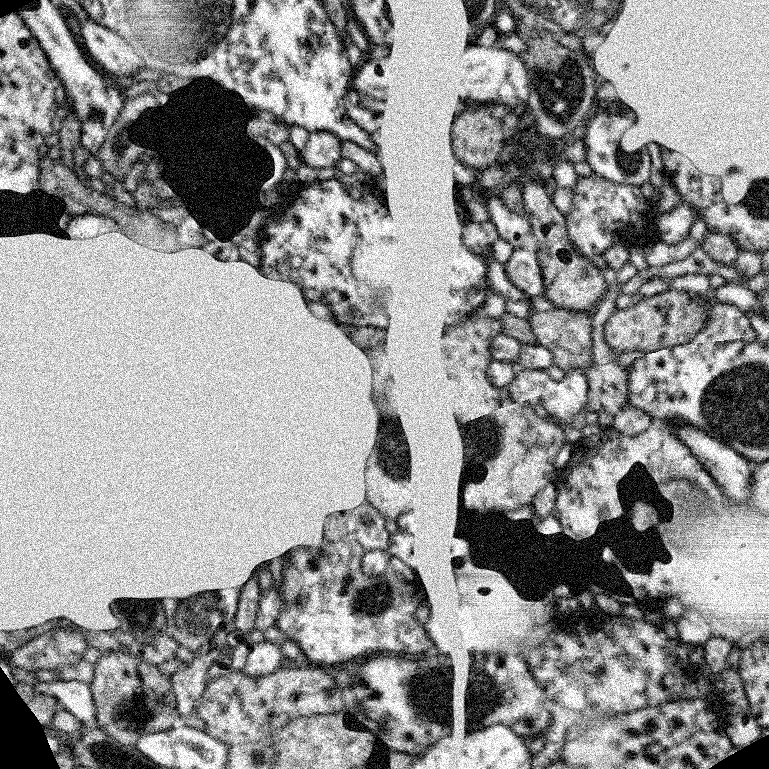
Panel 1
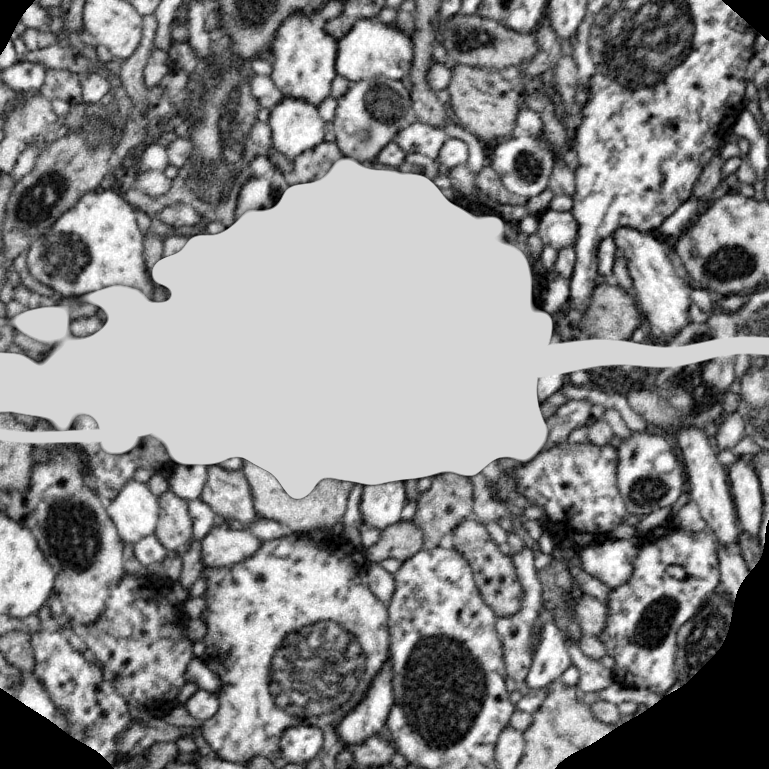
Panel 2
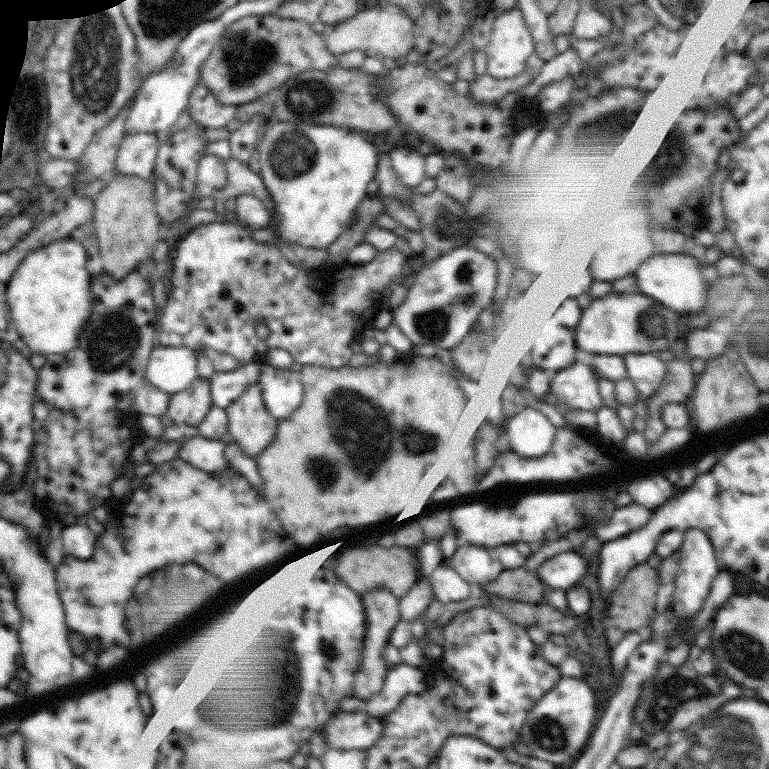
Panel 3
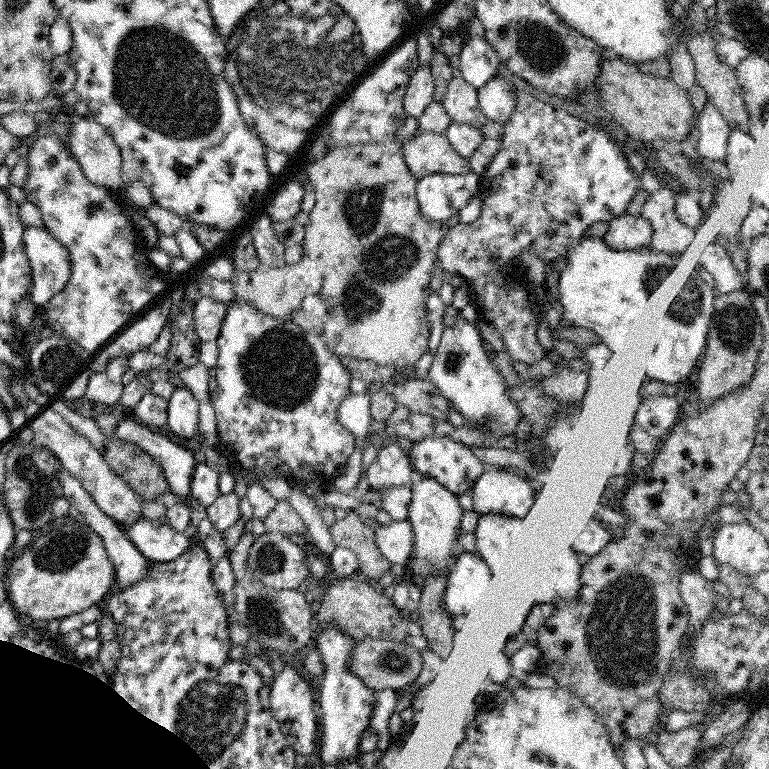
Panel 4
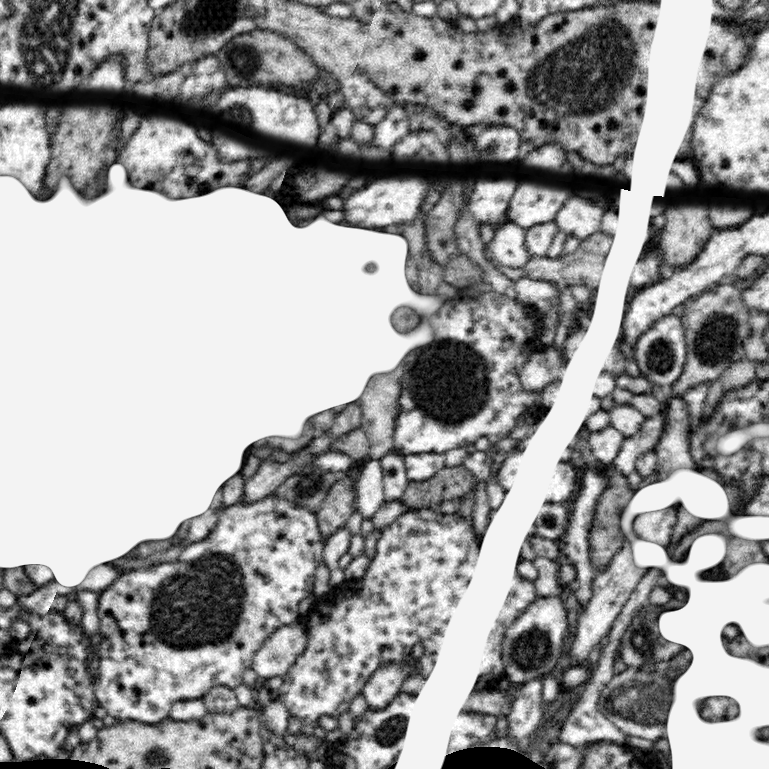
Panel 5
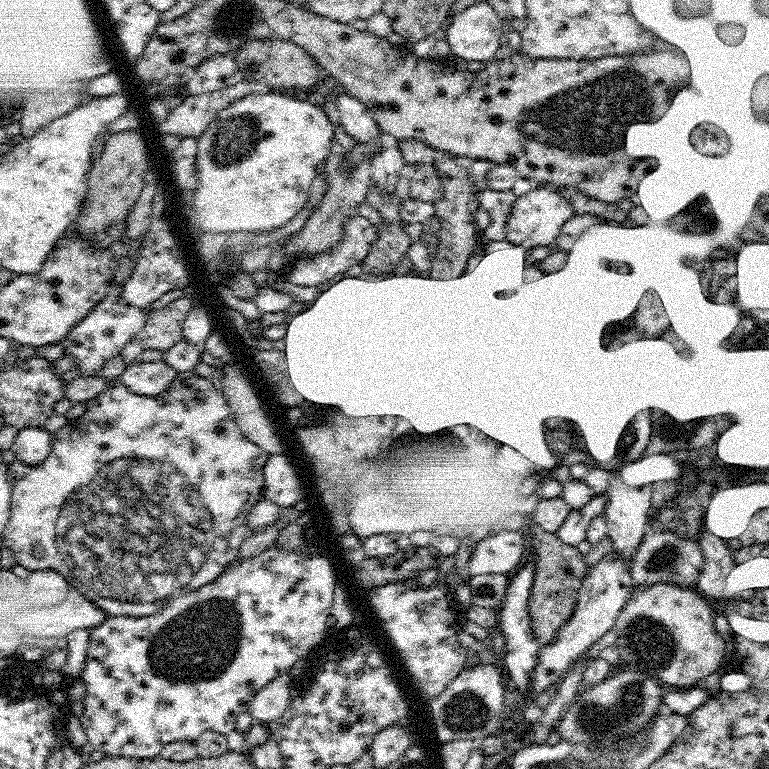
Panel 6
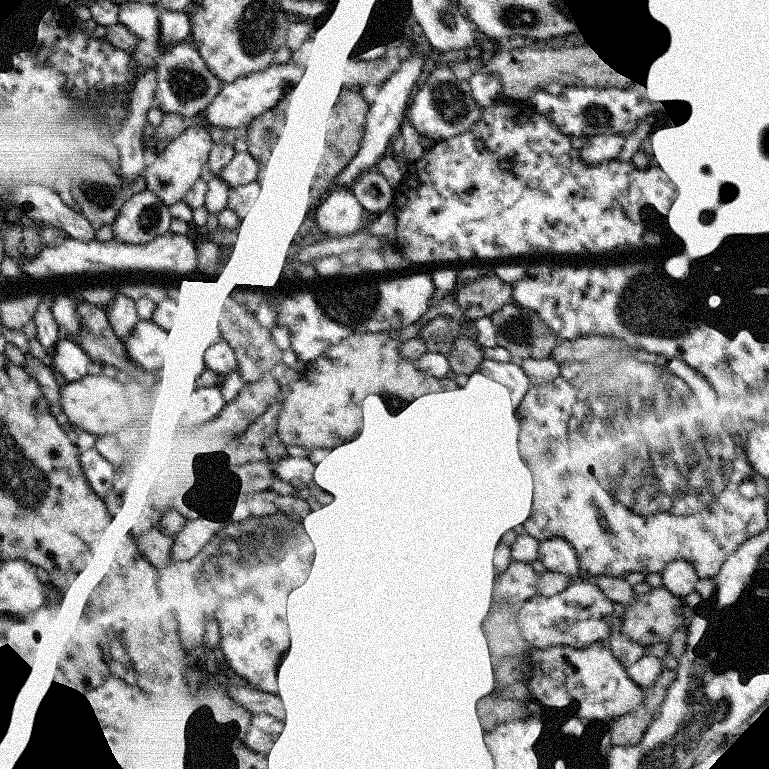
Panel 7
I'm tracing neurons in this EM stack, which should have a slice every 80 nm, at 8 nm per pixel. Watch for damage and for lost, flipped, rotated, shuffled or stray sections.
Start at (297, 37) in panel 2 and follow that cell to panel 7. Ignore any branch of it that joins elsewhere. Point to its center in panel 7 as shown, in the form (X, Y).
(99, 405)

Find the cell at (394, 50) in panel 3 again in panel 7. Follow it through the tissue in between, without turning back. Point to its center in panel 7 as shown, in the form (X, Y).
(115, 703)

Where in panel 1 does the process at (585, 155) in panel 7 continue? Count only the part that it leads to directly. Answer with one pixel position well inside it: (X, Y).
(673, 225)

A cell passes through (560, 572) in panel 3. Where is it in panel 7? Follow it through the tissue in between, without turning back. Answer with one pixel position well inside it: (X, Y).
(340, 211)

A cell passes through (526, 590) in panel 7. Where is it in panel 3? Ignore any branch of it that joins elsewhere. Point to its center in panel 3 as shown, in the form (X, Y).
(190, 406)

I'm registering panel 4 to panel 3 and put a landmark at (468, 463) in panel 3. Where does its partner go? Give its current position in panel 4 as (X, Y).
(336, 341)

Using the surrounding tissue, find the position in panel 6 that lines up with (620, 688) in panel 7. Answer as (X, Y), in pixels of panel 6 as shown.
(5, 322)

